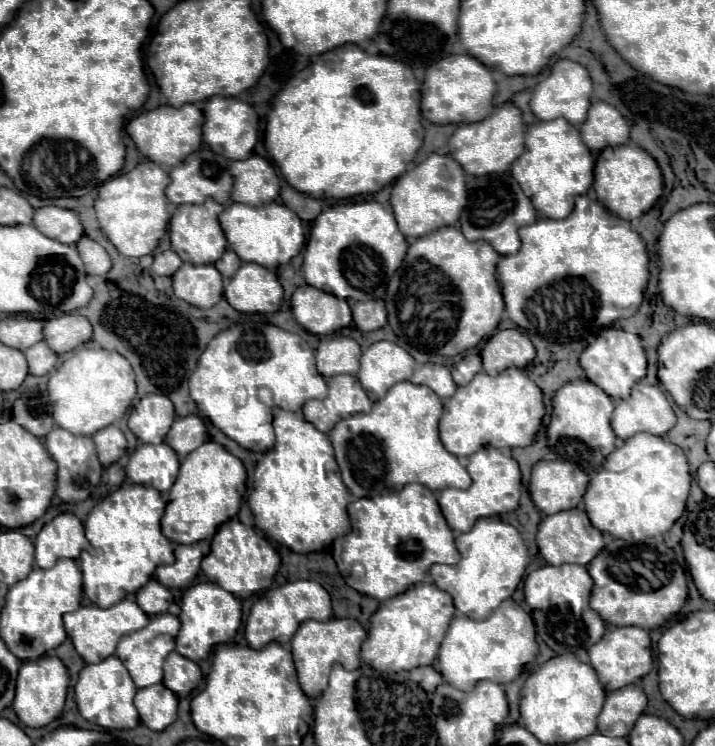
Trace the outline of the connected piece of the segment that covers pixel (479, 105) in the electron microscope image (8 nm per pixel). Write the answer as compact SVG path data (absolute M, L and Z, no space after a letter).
M470 54L446 56L432 64L422 86L422 116L432 124L480 122L493 112L496 84L492 72Z

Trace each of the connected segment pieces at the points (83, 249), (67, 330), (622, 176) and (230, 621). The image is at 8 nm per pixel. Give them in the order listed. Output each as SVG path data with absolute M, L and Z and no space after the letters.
M82 236L76 246L78 246L80 258L82 258L88 274L98 276L98 274L106 274L110 270L110 266L112 266L110 264L110 256L98 242L94 242L88 236Z
M62 314L44 324L44 340L56 352L72 352L92 338L92 324L80 314Z
M610 146L604 148L596 160L594 168L594 190L598 200L616 216L624 220L634 220L646 214L662 194L662 172L656 160L640 146Z
M212 582L196 584L184 592L180 622L182 628L176 638L176 650L194 662L200 662L208 658L212 646L230 642L236 636L236 630L242 624L242 606L234 594L222 590L220 586L214 586Z

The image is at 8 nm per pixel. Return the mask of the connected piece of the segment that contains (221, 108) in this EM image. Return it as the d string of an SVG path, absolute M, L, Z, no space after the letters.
M214 96L204 106L202 136L204 136L204 142L212 148L212 152L224 158L230 158L230 160L248 158L258 140L258 114L250 104L240 102L238 98Z

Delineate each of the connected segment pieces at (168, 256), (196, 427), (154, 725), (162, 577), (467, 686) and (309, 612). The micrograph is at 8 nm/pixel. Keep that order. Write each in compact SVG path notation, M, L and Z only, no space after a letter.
M166 250L166 252L154 254L154 264L152 264L154 274L172 276L178 270L178 266L182 266L182 260L174 250Z
M196 414L178 418L174 422L174 426L170 428L170 434L166 436L166 442L182 458L186 454L190 454L198 446L202 446L202 442L206 442L206 426L204 426L202 418L196 416Z
M154 684L136 692L134 706L140 712L142 724L150 730L164 730L176 720L178 698L164 684Z
M180 544L174 548L174 554L176 554L176 562L170 566L158 566L156 578L166 588L188 588L200 570L202 550L194 544L190 546Z
M506 600L490 618L472 620L456 616L442 640L438 664L442 676L458 690L472 690L480 680L508 684L522 673L524 664L532 662L538 654L536 631L530 613L524 612L514 600Z
M296 580L278 588L268 590L250 610L250 616L246 620L246 640L250 648L260 650L262 646L270 642L288 644L298 630L298 626L304 620L330 620L332 618L332 606L330 606L330 594L314 580Z

